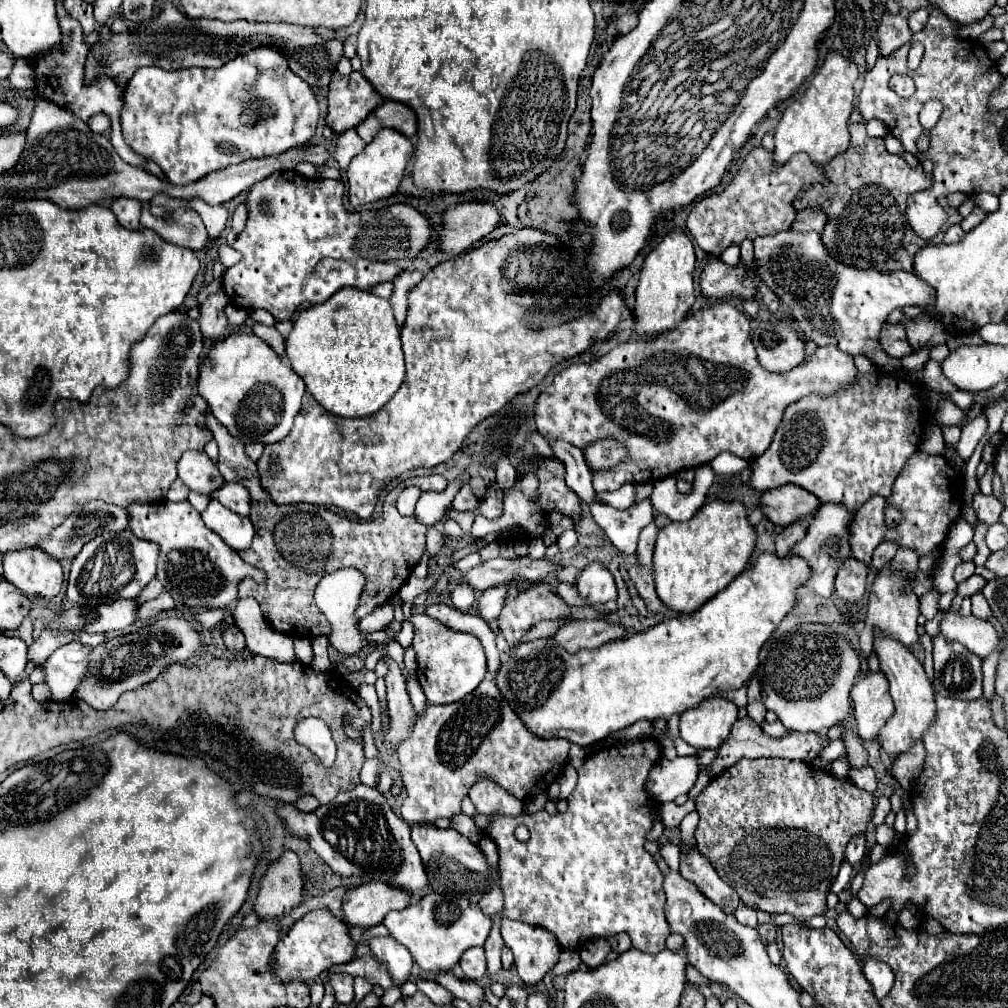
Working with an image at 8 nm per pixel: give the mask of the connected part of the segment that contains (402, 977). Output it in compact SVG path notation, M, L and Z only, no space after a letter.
M375 936L369 940L369 946L373 954L379 958L379 962L389 968L395 986L401 988L407 982L407 976L411 974L413 966L411 952L401 948L401 944L393 940L393 936Z

